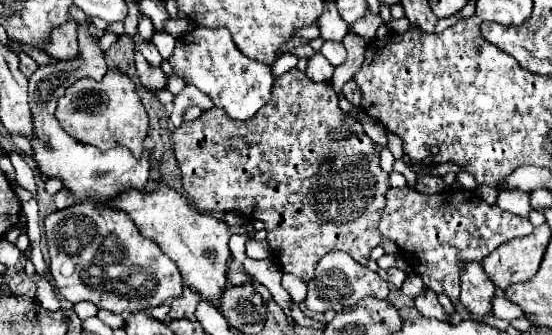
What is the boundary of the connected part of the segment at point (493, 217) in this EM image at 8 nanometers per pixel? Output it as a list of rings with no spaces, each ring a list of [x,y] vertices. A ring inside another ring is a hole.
[[[410,187],[390,189],[386,193],[386,207],[382,209],[382,219],[380,219],[380,233],[392,239],[400,247],[402,257],[414,267],[414,271],[422,277],[428,289],[432,289],[434,293],[446,293],[452,303],[458,303],[458,297],[460,297],[460,269],[462,269],[462,267],[454,267],[454,263],[460,263],[460,265],[468,261],[480,263],[486,255],[490,255],[502,243],[516,239],[516,237],[526,237],[532,233],[532,229],[534,227],[528,219],[502,211],[498,205],[488,205],[470,190],[424,195]]]

